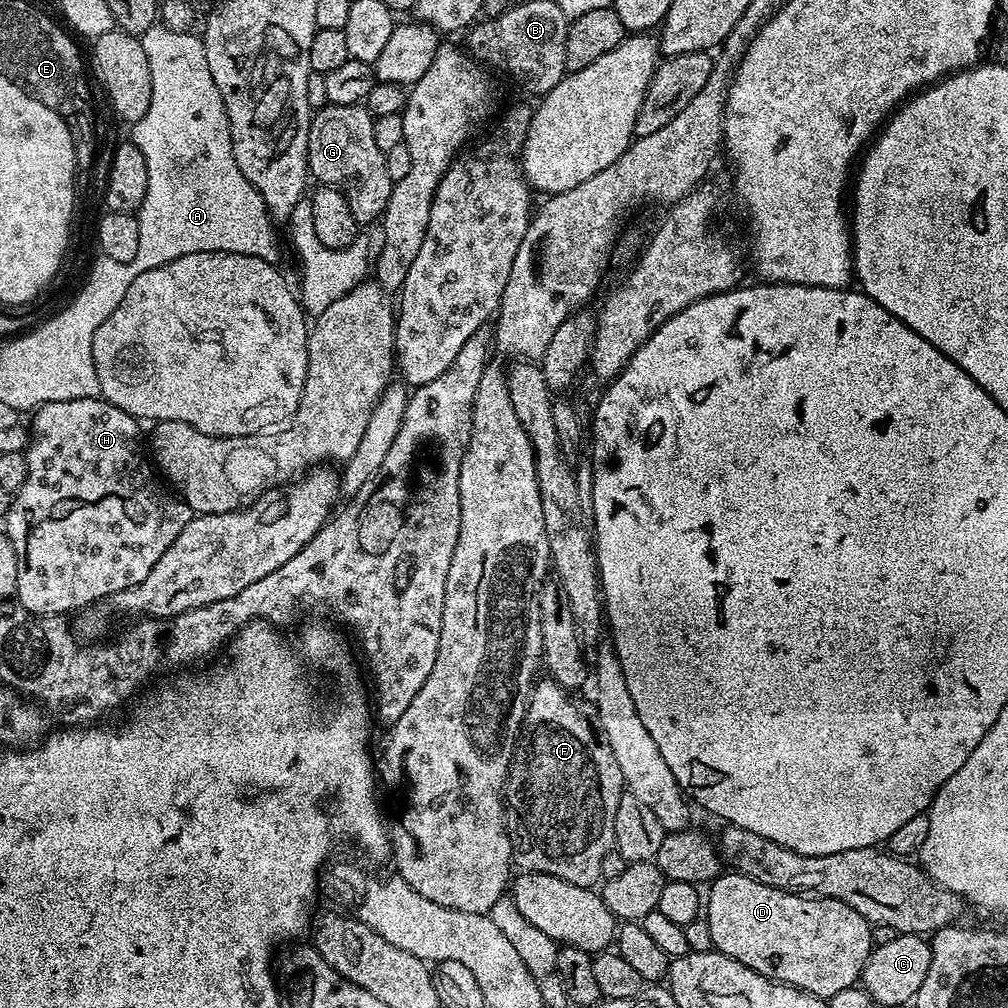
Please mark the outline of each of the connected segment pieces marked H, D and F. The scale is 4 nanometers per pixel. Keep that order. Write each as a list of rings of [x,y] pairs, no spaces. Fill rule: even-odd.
[[[91,396],[90,398],[74,398],[66,402],[46,402],[40,408],[35,409],[31,416],[30,439],[24,452],[26,478],[21,488],[14,493],[12,505],[6,517],[6,523],[8,523],[6,535],[14,546],[14,554],[18,554],[18,590],[15,599],[26,611],[34,613],[35,616],[64,616],[69,614],[68,612],[78,611],[79,608],[84,610],[97,602],[107,601],[109,596],[118,594],[118,590],[138,586],[138,582],[142,582],[142,578],[146,578],[146,574],[154,570],[154,562],[158,562],[158,558],[166,554],[170,542],[174,542],[174,538],[182,534],[182,526],[186,526],[186,522],[192,520],[194,513],[179,495],[169,491],[158,479],[146,455],[145,445],[144,448],[140,445],[141,421],[126,414],[126,410],[118,410],[118,406],[114,406],[109,400],[100,396]]]
[[[731,870],[717,876],[709,888],[712,889],[706,892],[706,919],[715,951],[742,962],[742,966],[750,966],[750,970],[762,974],[767,980],[788,984],[821,998],[830,998],[838,994],[838,990],[853,987],[863,977],[874,947],[872,925],[858,914],[858,910],[846,906],[846,902],[783,892],[774,886],[762,886],[762,882],[754,882],[754,878]]]
[[[537,679],[522,729],[523,735],[528,735],[528,753],[513,759],[504,784],[504,820],[508,824],[512,858],[517,869],[550,874],[571,885],[592,888],[594,882],[601,879],[602,856],[616,843],[614,814],[618,814],[618,802],[626,789],[617,759],[603,733],[598,730],[593,717],[588,717],[580,709],[579,702],[568,696],[571,696],[569,689],[555,680]]]

